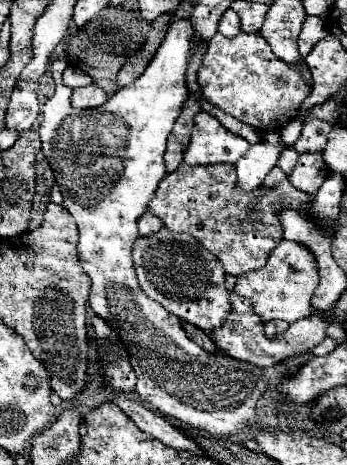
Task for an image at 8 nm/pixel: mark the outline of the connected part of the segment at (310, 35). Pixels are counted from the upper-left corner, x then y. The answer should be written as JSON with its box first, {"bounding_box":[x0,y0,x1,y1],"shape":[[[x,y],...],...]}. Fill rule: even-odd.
{"bounding_box":[299,17,329,59],"shape":[[[307,17],[299,33],[299,55],[305,59],[317,41],[329,35],[329,29],[321,17]]]}

